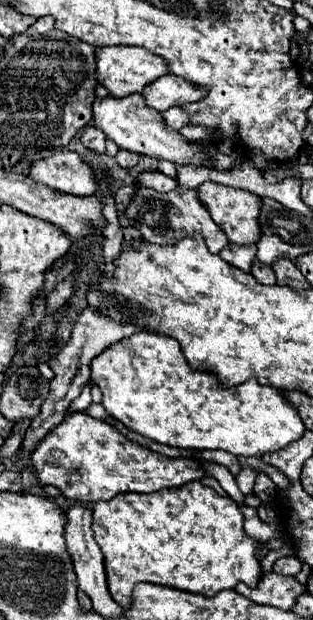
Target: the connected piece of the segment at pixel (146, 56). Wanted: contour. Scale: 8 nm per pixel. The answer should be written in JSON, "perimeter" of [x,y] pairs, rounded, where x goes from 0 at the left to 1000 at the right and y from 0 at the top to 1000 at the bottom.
{"perimeter":[[[332,76],[307,79],[307,131],[345,144],[358,156],[403,156],[415,150],[447,150],[466,134],[530,121],[530,102],[505,89],[486,89],[460,76]]]}

